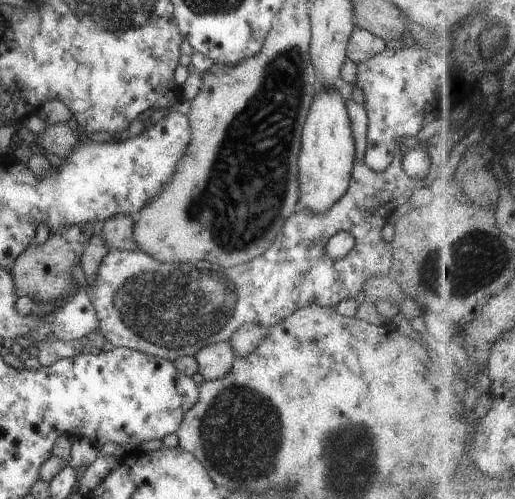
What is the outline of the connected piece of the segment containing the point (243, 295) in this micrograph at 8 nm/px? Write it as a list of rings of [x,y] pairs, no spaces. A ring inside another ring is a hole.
[[[351,99],[344,101],[354,141],[354,164],[348,188],[325,213],[311,213],[296,209],[275,235],[275,241],[257,257],[249,261],[221,268],[207,261],[189,263],[161,263],[137,249],[131,251],[108,251],[101,259],[93,281],[85,288],[95,310],[100,333],[115,347],[129,348],[141,353],[173,361],[178,356],[193,356],[206,345],[229,340],[231,334],[243,323],[271,327],[287,317],[292,311],[307,305],[333,308],[342,299],[353,298],[371,275],[390,273],[391,245],[381,237],[381,229],[397,203],[407,202],[415,189],[434,187],[437,176],[435,156],[429,166],[429,175],[421,181],[411,179],[401,169],[403,152],[397,150],[391,163],[382,172],[374,172],[365,165],[363,156],[366,147],[367,116],[365,108]],[[339,231],[347,231],[354,237],[354,245],[341,259],[324,257],[323,247],[329,237]]]

